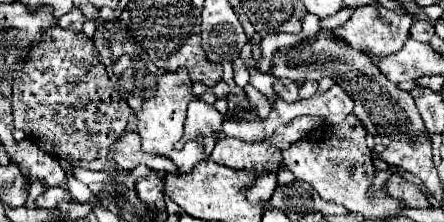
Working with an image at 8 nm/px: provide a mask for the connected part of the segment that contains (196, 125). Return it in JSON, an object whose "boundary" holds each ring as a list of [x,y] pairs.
{"boundary":[[[198,98],[192,100],[188,106],[184,135],[175,148],[179,150],[186,142],[202,138],[204,154],[206,154],[206,158],[210,158],[214,146],[224,136],[222,134],[222,122],[224,120],[226,120],[226,116],[222,116],[212,104],[206,104]]]}

